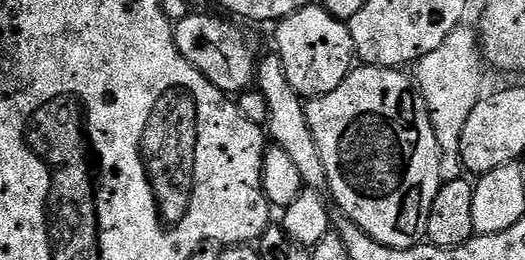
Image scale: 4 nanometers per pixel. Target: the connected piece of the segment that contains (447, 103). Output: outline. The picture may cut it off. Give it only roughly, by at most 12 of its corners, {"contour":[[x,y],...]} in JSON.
{"contour":[[451,30],[415,65],[441,151],[463,176],[459,142],[483,95],[478,33]]}

